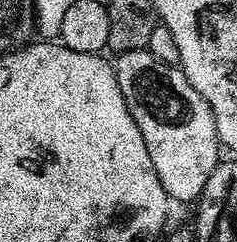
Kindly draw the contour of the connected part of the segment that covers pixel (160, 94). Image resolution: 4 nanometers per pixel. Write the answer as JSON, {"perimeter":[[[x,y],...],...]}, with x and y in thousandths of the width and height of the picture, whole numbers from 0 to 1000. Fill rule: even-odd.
{"perimeter":[[[616,198],[498,223],[477,264],[494,310],[494,360],[511,360],[511,393],[595,541],[595,574],[612,574],[629,657],[646,657],[662,740],[679,740],[679,773],[726,835],[835,835],[865,789],[865,756],[882,756],[882,723],[899,723],[911,682],[932,661],[924,545],[882,426],[865,426],[857,397],[806,355],[797,326],[751,269],[679,260],[679,244],[662,244]]]}

